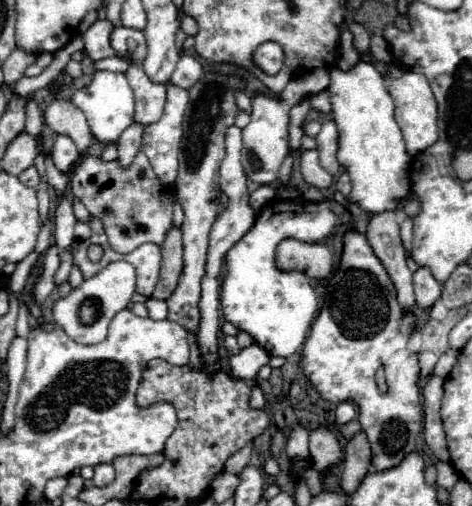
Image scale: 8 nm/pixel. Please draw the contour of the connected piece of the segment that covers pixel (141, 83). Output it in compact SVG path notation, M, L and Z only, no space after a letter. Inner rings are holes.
M129 65L125 75L135 93L135 121L141 125L159 121L165 105L165 85L151 83L141 65Z

